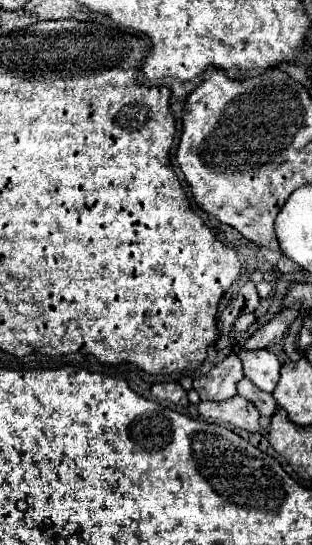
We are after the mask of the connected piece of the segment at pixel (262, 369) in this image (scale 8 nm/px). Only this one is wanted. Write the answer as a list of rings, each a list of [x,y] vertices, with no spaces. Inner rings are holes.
[[[268,349],[258,351],[240,351],[244,365],[244,375],[262,391],[272,393],[280,379],[280,361]]]

